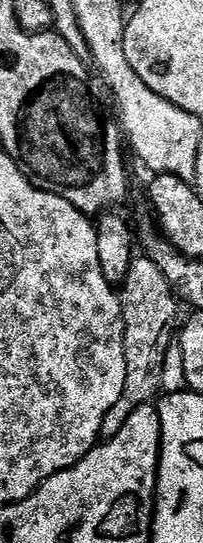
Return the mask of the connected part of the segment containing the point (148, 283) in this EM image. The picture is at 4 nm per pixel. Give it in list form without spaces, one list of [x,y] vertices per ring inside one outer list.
[[[144,255],[133,258],[128,267],[126,281],[120,286],[120,296],[126,340],[126,378],[124,395],[120,395],[116,407],[112,407],[108,415],[104,415],[102,437],[106,439],[116,436],[120,427],[128,423],[128,415],[132,415],[136,407],[149,405],[159,396],[164,375],[164,359],[168,355],[168,347],[176,341],[174,316],[178,309],[180,310],[180,302],[174,296],[168,279],[164,279],[160,267],[156,267],[156,263],[152,263],[152,259]]]

